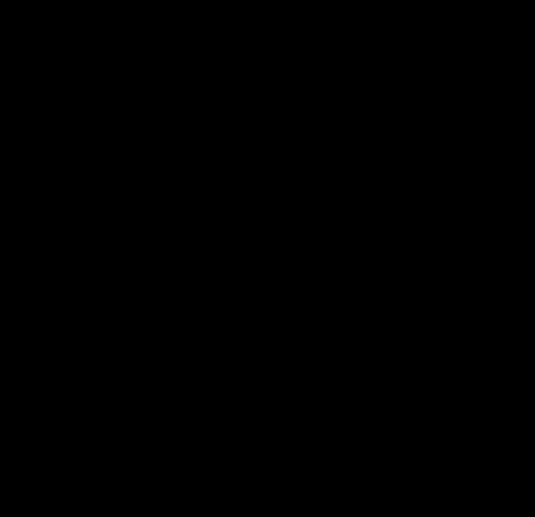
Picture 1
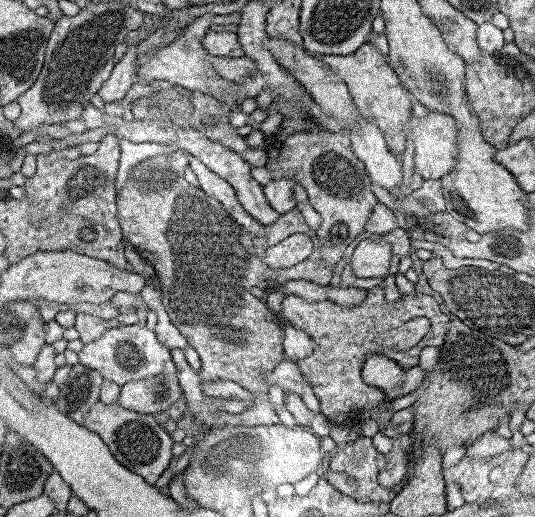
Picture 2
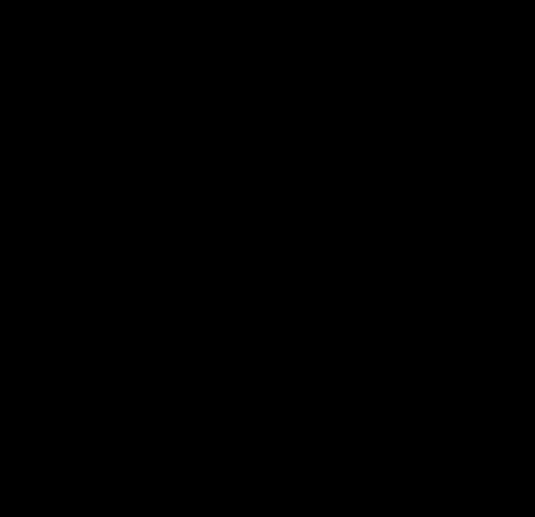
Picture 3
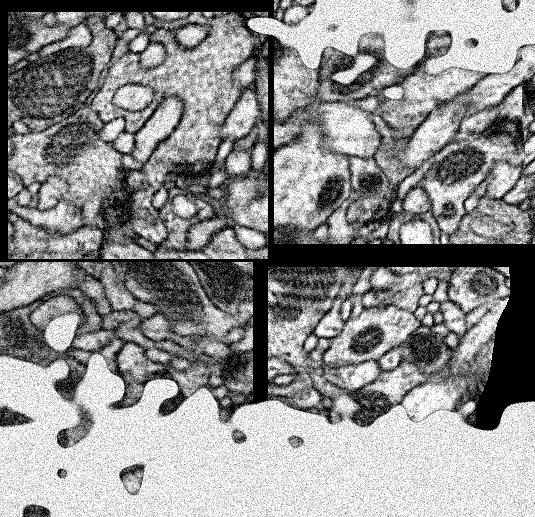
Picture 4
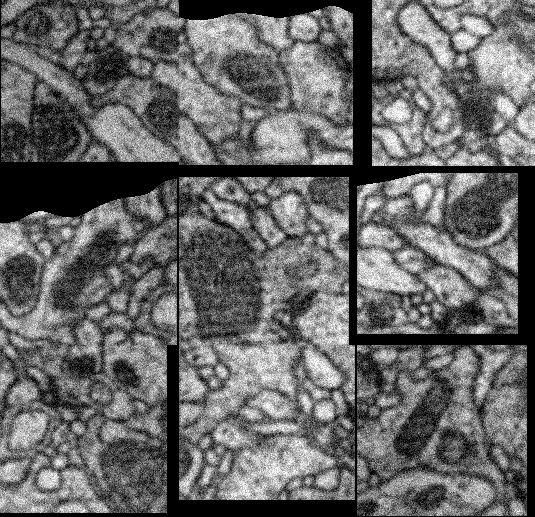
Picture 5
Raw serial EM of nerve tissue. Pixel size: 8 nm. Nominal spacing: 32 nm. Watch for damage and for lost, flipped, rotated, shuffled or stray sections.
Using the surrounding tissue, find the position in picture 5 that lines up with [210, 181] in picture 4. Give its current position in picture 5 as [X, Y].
[349, 422]

